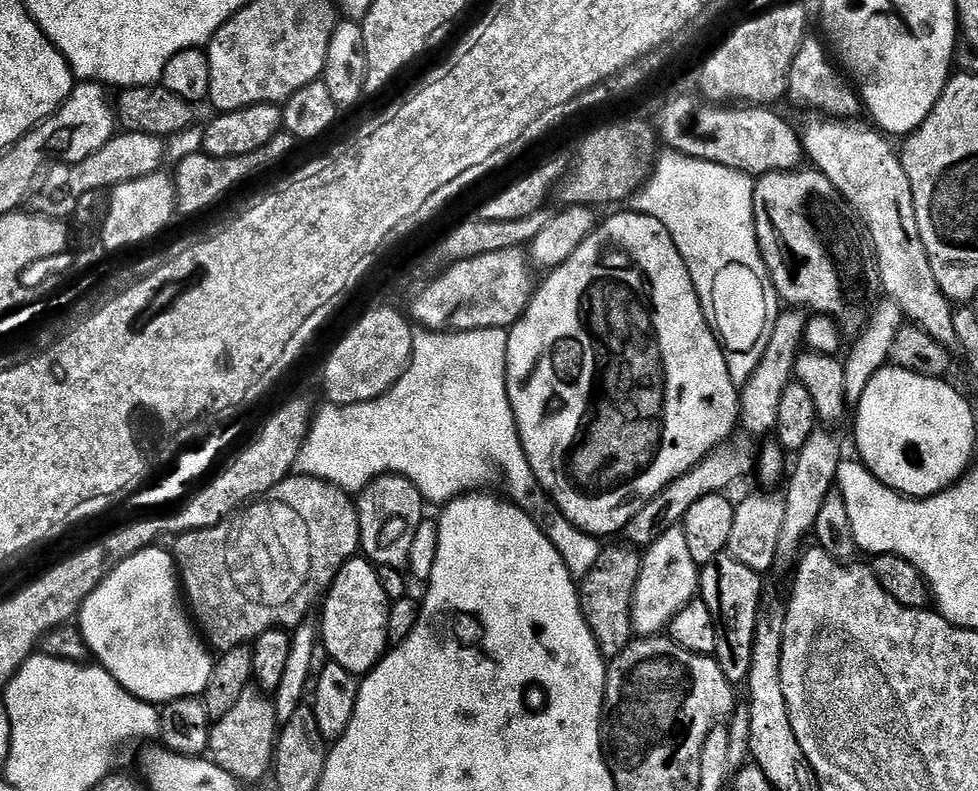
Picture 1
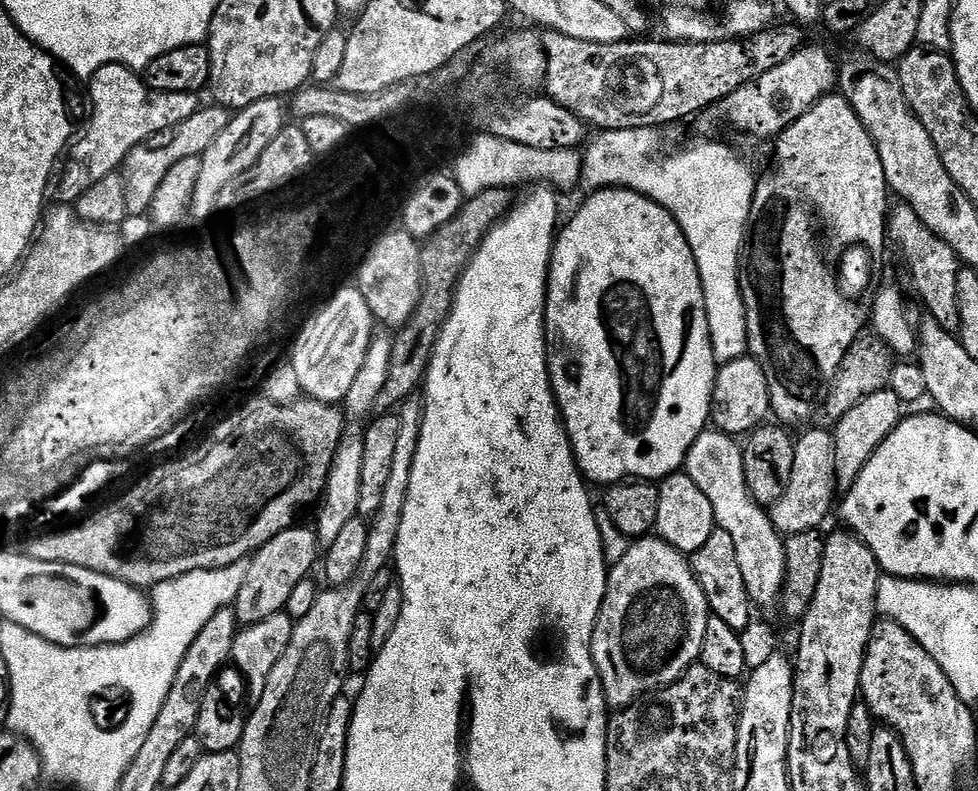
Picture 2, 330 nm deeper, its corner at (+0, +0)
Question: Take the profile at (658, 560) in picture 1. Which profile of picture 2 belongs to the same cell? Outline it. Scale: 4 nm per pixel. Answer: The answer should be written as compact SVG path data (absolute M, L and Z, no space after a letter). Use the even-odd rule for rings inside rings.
M640 538L629 546L626 554L622 558L622 562L611 565L608 573L606 594L604 595L604 601L600 607L600 613L596 619L594 634L592 635L592 657L594 658L594 666L600 675L600 681L604 687L604 699L608 701L609 709L619 710L621 708L627 708L628 705L637 703L641 698L647 697L649 694L655 694L662 688L668 688L675 680L680 679L684 671L691 668L692 665L700 659L702 637L706 635L706 622L708 621L709 615L706 594L702 594L702 586L696 580L696 576L692 572L689 557L685 555L685 553L679 552L676 548L671 548L670 545L659 538Z

